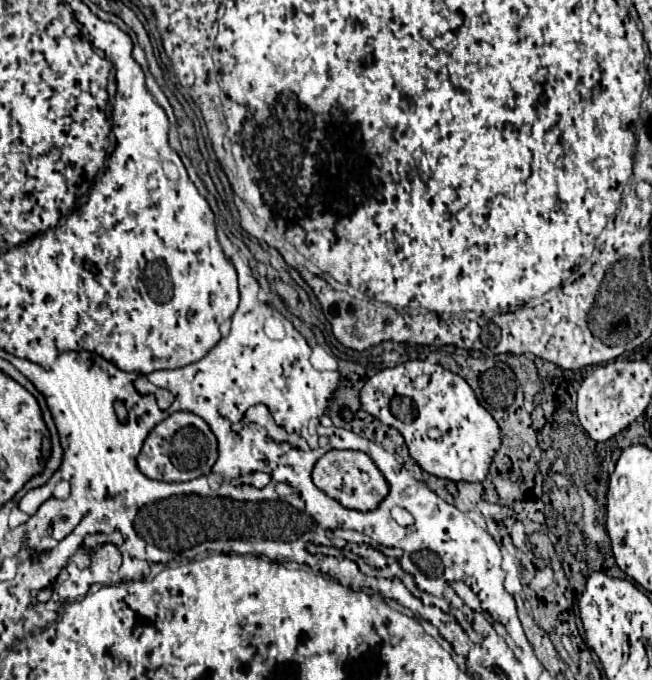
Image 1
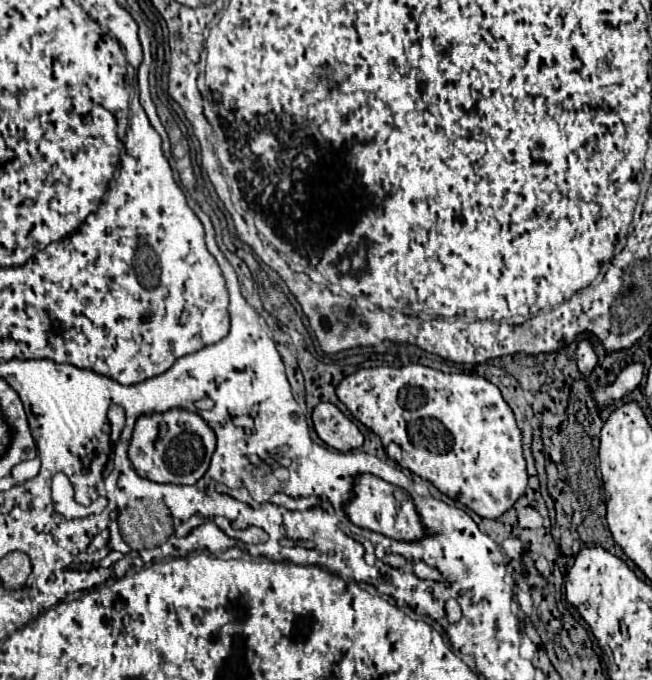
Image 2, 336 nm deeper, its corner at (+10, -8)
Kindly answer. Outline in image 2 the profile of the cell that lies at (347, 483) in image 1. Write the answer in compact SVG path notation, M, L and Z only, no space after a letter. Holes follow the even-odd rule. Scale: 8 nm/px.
M370 474L360 476L360 480L354 484L354 498L346 504L346 514L356 526L368 528L372 532L380 532L394 540L418 542L426 536L426 530L420 522L420 514L414 506L412 496L406 490L402 490L394 484L388 484L380 478L374 478Z

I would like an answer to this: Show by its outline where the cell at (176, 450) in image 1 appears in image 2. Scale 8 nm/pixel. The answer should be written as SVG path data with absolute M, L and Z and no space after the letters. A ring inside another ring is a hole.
M172 408L168 412L144 414L136 420L128 456L134 470L142 478L160 484L196 484L208 470L214 448L216 448L214 430L206 424L206 420L200 414L182 408ZM186 442L190 448L186 448Z

